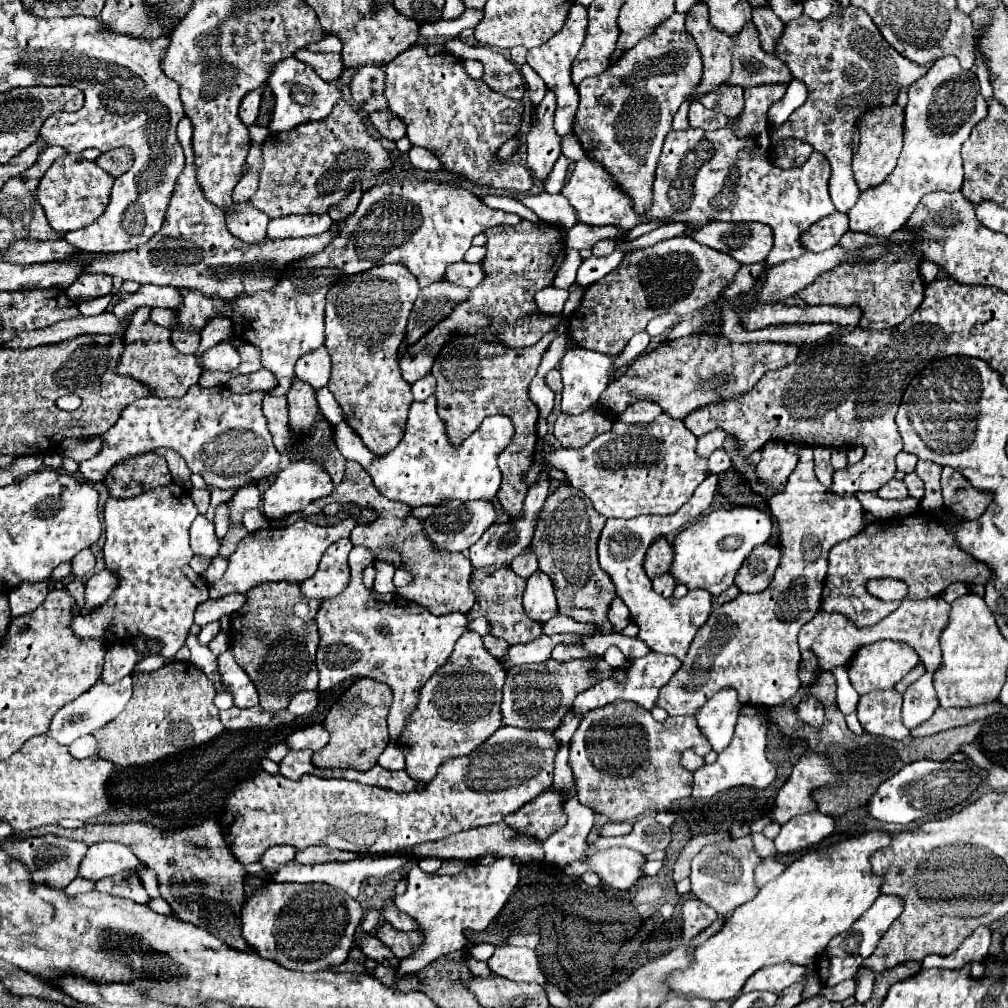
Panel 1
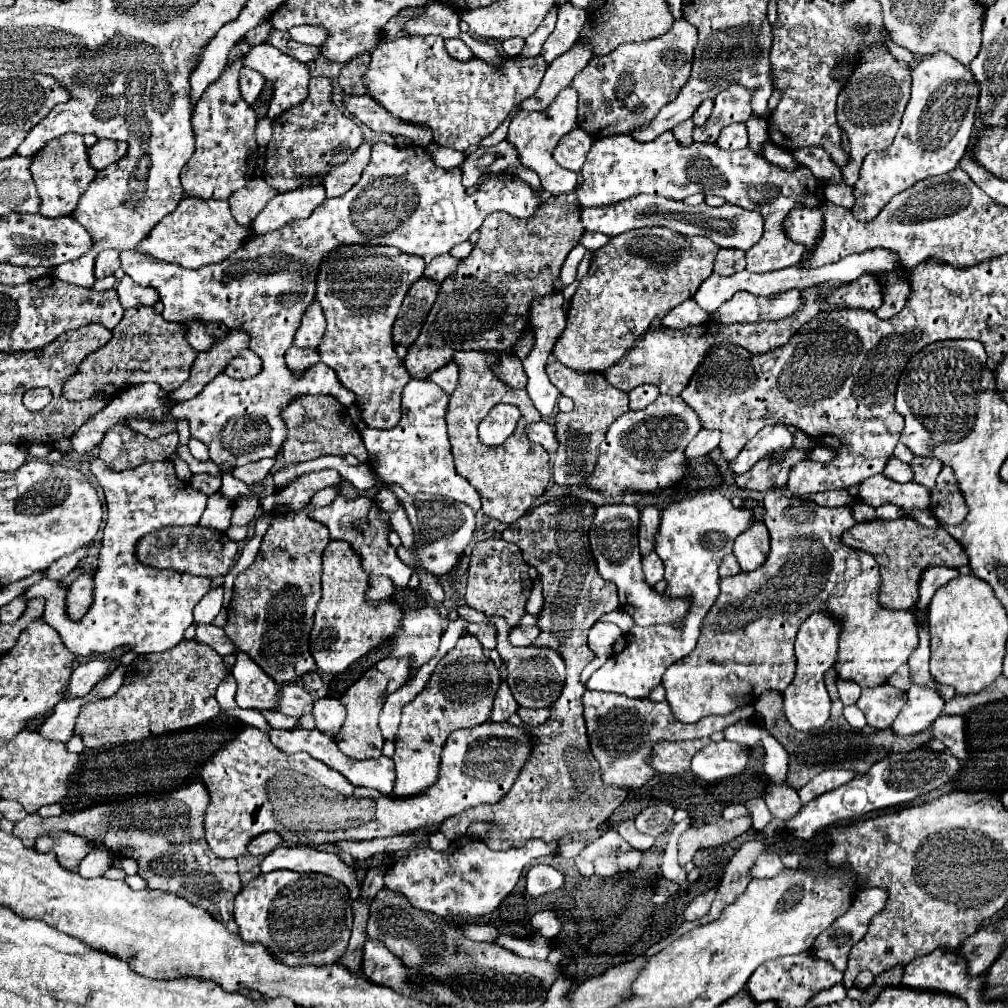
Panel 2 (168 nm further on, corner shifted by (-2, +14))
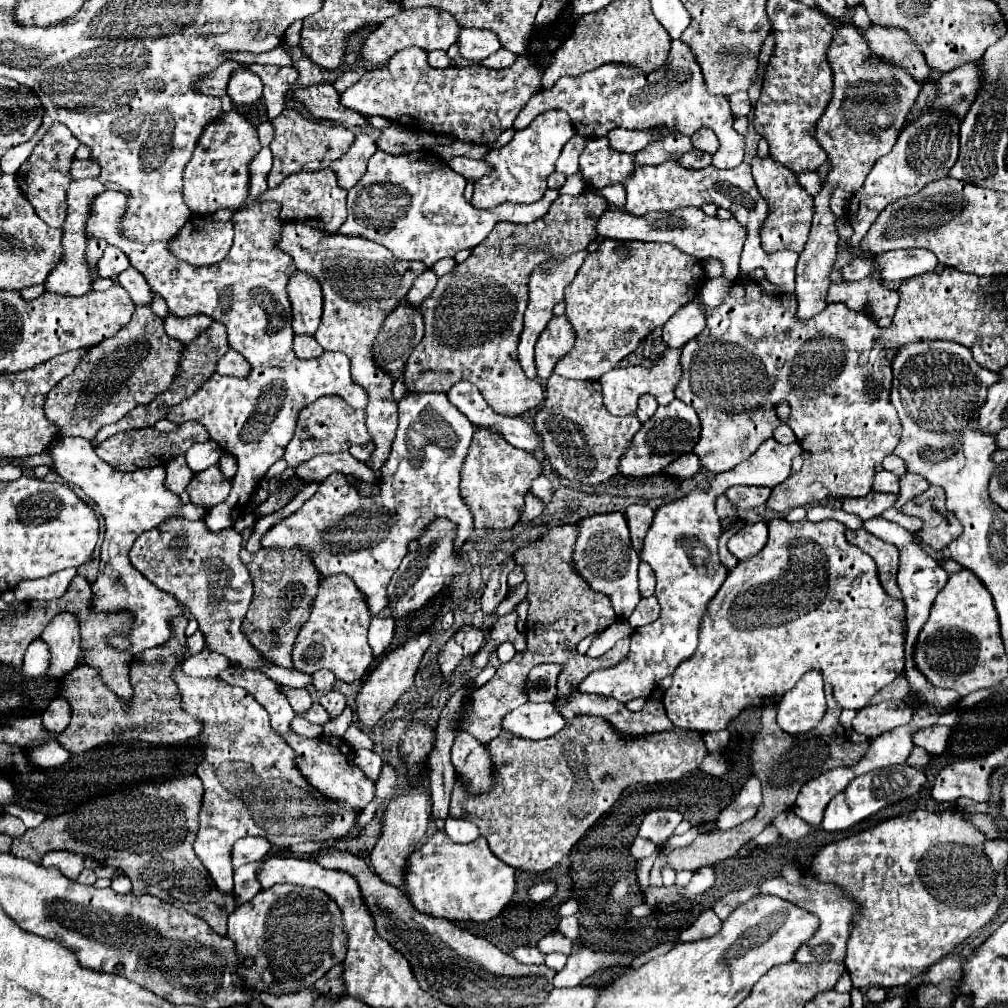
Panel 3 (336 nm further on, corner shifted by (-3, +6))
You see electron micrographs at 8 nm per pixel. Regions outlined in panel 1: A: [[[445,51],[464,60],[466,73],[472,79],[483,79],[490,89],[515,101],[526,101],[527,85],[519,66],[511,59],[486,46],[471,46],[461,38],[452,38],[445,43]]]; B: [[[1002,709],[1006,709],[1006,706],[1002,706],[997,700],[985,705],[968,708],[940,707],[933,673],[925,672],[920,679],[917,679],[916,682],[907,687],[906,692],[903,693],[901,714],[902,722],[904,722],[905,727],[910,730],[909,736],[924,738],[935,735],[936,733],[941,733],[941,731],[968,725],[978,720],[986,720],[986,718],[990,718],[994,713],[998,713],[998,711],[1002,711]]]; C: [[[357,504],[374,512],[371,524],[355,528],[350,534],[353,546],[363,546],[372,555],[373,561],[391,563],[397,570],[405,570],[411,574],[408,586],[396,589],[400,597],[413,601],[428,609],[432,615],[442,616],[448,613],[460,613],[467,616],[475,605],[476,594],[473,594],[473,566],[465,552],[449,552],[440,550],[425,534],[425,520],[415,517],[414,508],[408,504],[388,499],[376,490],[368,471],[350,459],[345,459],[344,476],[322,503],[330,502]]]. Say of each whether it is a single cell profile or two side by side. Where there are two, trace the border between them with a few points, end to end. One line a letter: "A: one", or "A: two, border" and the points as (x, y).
A: two, border (464, 60), (478, 60), (484, 69), (483, 78)
B: two, border (938, 705), (933, 710), (930, 718), (910, 730)
C: one

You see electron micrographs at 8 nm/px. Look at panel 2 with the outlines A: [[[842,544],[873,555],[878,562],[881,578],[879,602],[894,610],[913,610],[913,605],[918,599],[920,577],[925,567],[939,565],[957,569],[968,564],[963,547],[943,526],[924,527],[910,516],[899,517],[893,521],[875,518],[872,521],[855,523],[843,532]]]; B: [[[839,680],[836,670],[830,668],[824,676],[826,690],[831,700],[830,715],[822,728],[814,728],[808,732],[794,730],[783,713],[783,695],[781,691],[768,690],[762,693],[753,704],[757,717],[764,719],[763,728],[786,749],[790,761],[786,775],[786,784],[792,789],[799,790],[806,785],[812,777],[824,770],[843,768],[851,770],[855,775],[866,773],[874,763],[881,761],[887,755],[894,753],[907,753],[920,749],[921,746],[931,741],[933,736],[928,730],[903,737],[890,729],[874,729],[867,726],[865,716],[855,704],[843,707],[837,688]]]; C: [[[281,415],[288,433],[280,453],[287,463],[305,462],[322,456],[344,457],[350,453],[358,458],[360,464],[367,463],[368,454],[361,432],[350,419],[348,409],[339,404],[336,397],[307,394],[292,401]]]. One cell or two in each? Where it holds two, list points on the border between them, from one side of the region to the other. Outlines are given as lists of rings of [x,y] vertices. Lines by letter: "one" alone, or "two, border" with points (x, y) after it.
A: one
B: two, border (843, 707), (843, 717), (854, 728), (861, 729), (866, 726)
C: one

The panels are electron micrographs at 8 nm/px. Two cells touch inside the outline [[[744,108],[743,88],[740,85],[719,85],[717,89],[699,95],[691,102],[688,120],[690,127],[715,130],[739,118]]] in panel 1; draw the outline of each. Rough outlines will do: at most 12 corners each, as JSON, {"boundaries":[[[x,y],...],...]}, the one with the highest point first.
{"boundaries":[[[719,85],[695,102],[735,121],[744,108],[740,85]],[[691,102],[690,127],[715,130],[729,122],[726,115]]]}

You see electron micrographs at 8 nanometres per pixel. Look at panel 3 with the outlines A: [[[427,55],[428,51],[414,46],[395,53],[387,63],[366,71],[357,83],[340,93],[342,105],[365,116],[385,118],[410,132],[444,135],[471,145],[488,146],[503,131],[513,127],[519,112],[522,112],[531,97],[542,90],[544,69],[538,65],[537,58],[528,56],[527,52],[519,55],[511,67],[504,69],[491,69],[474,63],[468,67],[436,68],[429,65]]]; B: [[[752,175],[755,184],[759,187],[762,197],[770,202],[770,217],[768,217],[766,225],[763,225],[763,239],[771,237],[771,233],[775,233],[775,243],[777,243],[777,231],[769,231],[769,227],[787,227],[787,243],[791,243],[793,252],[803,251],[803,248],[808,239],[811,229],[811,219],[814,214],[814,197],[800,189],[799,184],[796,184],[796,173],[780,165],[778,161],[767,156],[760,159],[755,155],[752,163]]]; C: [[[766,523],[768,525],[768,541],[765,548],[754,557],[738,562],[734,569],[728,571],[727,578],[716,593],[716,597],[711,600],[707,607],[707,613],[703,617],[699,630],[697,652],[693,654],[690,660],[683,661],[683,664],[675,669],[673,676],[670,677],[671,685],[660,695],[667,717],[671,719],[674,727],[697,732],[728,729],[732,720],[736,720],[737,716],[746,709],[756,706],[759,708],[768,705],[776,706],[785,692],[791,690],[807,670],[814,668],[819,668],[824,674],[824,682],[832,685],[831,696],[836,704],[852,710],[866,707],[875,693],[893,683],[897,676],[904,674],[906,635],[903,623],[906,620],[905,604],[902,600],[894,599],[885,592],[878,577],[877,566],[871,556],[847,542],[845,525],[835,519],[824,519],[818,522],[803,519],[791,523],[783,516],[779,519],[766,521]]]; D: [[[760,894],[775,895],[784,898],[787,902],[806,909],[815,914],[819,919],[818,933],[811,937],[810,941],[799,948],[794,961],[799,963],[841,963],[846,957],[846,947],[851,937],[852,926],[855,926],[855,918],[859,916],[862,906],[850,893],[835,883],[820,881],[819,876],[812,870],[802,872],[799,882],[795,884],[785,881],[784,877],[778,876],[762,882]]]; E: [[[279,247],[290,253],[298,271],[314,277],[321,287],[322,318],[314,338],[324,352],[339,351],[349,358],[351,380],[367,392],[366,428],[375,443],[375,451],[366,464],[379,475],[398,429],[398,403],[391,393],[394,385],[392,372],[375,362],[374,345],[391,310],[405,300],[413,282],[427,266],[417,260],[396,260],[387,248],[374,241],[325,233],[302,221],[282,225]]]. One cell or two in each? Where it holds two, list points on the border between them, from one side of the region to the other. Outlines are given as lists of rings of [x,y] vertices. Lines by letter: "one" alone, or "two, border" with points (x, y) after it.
A: one
B: one
C: one
D: one
E: one

